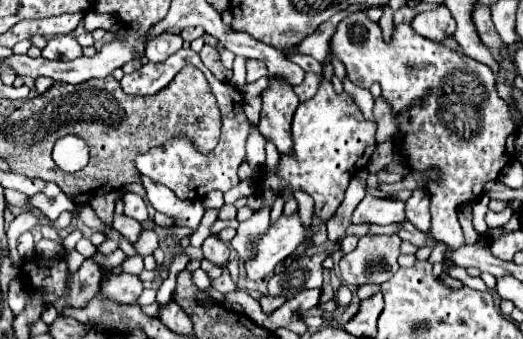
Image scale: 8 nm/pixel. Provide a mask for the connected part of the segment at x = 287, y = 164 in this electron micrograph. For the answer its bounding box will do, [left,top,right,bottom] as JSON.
[257,77,375,221]

